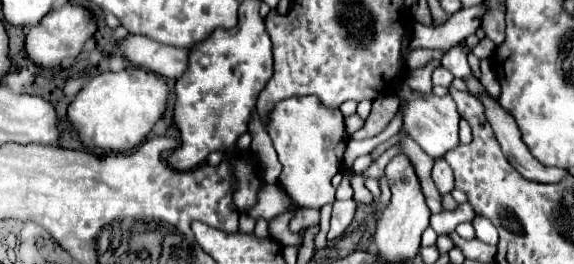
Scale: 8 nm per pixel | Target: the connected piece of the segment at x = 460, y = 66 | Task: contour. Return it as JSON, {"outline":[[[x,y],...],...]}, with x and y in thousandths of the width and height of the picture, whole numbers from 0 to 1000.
{"outline":[[[803,167],[772,189],[768,250],[779,258],[793,295],[828,295],[828,288],[824,288],[824,265],[821,265],[821,250],[817,250],[817,235],[814,235],[814,212],[810,212]]]}

